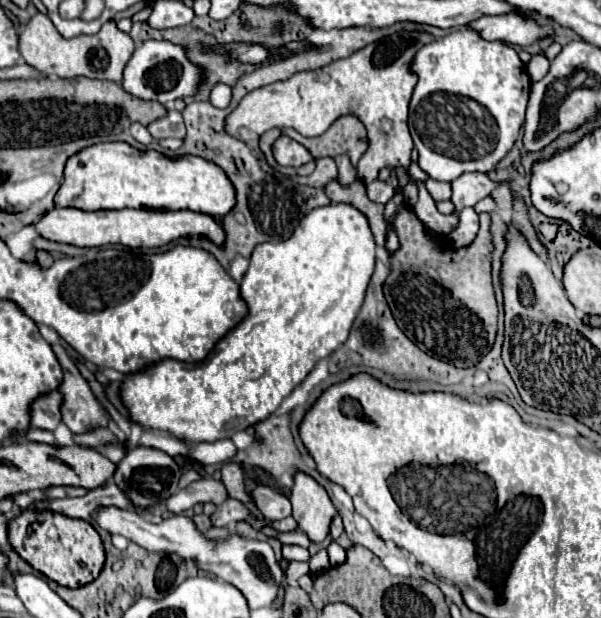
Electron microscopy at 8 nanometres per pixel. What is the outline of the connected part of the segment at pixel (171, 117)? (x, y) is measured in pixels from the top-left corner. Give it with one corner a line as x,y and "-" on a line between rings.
169,110
167,116
151,122
147,128
155,140
185,138
185,124
183,124
181,112
177,112
177,110

